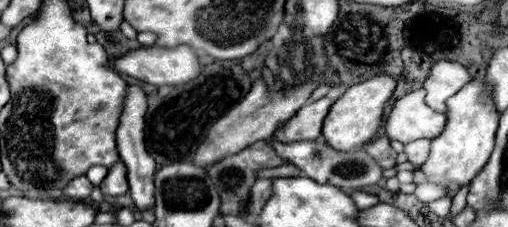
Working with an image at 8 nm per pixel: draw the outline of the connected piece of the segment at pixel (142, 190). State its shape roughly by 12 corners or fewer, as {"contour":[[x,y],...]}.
{"contour":[[128,85],[116,143],[138,209],[154,205],[146,93]]}

